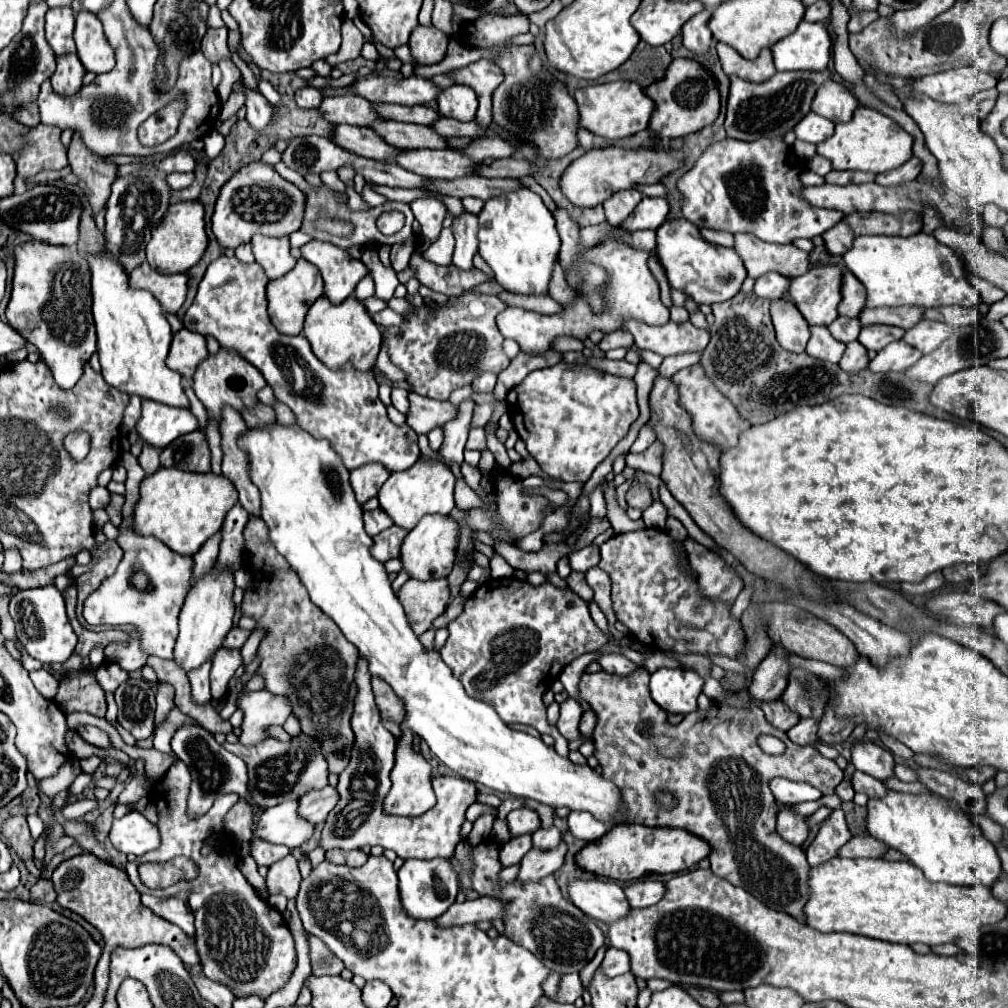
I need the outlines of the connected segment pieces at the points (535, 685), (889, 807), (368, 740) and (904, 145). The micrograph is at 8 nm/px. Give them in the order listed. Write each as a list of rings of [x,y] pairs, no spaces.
[[[515,577],[493,579],[465,601],[463,613],[447,629],[449,639],[441,649],[441,659],[463,683],[467,695],[489,703],[507,725],[523,723],[553,735],[559,755],[567,757],[569,743],[547,723],[541,697],[565,665],[575,657],[603,649],[611,641],[593,623],[589,603],[571,589],[557,589],[549,581],[533,587]]]
[[[891,791],[887,799],[871,799],[867,803],[865,829],[871,837],[905,855],[931,881],[963,887],[993,887],[1003,873],[995,845],[983,837],[981,827],[963,811],[949,809],[945,801],[935,795],[907,795]]]
[[[359,659],[357,667],[359,695],[355,697],[355,715],[351,725],[355,731],[355,747],[347,769],[339,775],[339,803],[329,813],[327,823],[321,833],[319,847],[329,849],[363,849],[365,845],[381,845],[383,849],[393,849],[401,859],[433,859],[433,857],[453,857],[455,847],[463,841],[461,825],[465,823],[465,809],[475,801],[477,789],[459,777],[433,777],[433,791],[437,795],[437,805],[419,817],[397,817],[383,809],[383,799],[391,789],[389,773],[395,761],[397,739],[383,727],[377,705],[371,693],[371,675],[367,675],[367,663]]]
[[[857,107],[849,123],[839,123],[835,127],[835,135],[817,145],[817,153],[831,159],[835,171],[867,171],[879,175],[907,163],[907,159],[913,157],[911,147],[913,137],[893,119],[869,107]]]

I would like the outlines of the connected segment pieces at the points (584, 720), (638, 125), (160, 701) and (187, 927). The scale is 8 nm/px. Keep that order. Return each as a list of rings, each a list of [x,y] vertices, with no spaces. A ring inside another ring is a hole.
[[[587,709],[581,717],[581,723],[579,723],[579,731],[581,735],[585,735],[587,739],[593,739],[593,731],[595,731],[595,725],[597,725],[597,717],[593,713],[593,709]]]
[[[613,81],[603,85],[589,85],[575,91],[577,107],[581,115],[581,125],[591,133],[605,137],[609,141],[631,137],[649,127],[649,119],[655,109],[655,101],[647,97],[643,87],[633,81]]]
[[[159,683],[159,693],[157,693],[157,711],[155,711],[155,727],[159,727],[169,711],[175,707],[173,703],[173,687],[169,683]]]
[[[141,895],[141,903],[145,907],[149,907],[155,915],[167,919],[169,923],[181,927],[189,937],[195,935],[195,925],[193,925],[193,913],[187,907],[185,901],[177,899],[177,897],[167,897],[167,899],[159,899],[153,895]]]

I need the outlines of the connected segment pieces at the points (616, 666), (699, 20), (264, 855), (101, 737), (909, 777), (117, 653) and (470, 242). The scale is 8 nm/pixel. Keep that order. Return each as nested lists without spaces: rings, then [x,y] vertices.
[[[603,653],[603,655],[597,657],[597,663],[603,667],[605,673],[617,673],[617,675],[627,675],[633,669],[637,669],[637,665],[633,665],[621,653]]]
[[[703,9],[697,15],[693,15],[683,25],[683,45],[693,53],[707,53],[711,47],[711,31],[707,27],[707,21],[711,17],[711,9]]]
[[[261,839],[251,841],[251,855],[257,861],[257,865],[265,865],[271,867],[275,861],[283,859],[285,855],[289,855],[291,849],[289,847],[279,847],[279,845],[271,845],[271,843],[263,843]]]
[[[81,727],[81,729],[77,729],[77,733],[79,733],[87,743],[91,743],[91,745],[95,745],[95,747],[101,747],[101,749],[111,749],[111,747],[113,747],[109,735],[107,735],[105,731],[97,729],[97,727]]]
[[[897,765],[895,767],[895,777],[901,779],[901,781],[907,781],[907,783],[919,781],[919,775],[911,767],[907,767],[907,765]]]
[[[129,624],[120,626],[120,628],[131,637],[129,643],[111,643],[105,648],[104,655],[127,673],[139,671],[143,669],[149,657],[143,649],[139,649],[140,634],[134,626]]]
[[[463,213],[461,217],[455,217],[453,221],[455,231],[455,253],[453,253],[453,265],[463,271],[473,271],[473,257],[479,249],[477,239],[477,217],[471,213]]]

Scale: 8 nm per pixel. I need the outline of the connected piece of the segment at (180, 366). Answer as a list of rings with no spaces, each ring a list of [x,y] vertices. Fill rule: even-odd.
[[[181,329],[171,343],[167,365],[181,373],[185,379],[191,379],[199,367],[209,357],[207,339],[199,333],[191,333],[187,329]]]

